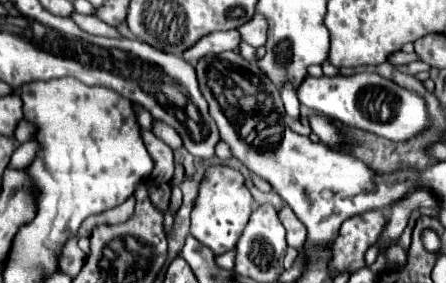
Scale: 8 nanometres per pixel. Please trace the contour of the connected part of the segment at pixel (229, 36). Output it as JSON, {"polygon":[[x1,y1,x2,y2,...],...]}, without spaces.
{"polygon":[[232,29,232,31,218,31,218,33,202,37,194,47,190,47,190,51,184,51,182,57,188,63,194,65,204,55,218,55,222,51,234,51,238,47,238,43,240,43,240,33,236,29]]}

